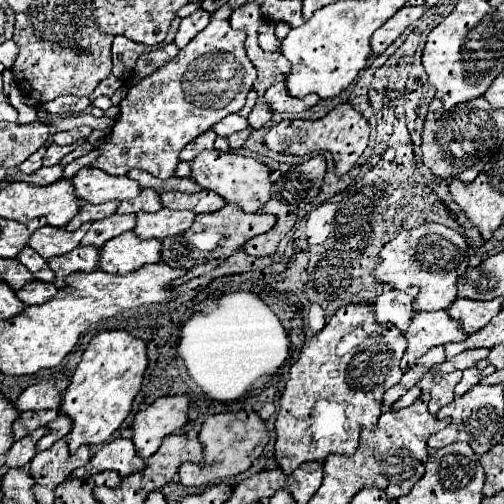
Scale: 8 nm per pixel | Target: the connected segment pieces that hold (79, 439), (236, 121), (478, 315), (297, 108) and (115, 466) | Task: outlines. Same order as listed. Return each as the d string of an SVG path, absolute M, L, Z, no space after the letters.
M103 330L91 338L73 372L71 384L61 392L59 412L71 418L71 432L65 436L71 454L75 454L81 444L103 444L121 426L141 386L145 368L147 354L143 340L133 338L125 330Z
M229 114L225 116L221 122L217 122L213 126L213 130L219 134L219 136L229 136L233 132L239 132L239 130L245 130L249 126L247 118L241 118L239 114Z
M457 298L449 308L447 314L463 324L463 332L465 336L477 332L479 328L483 328L493 316L497 316L497 312L501 310L501 300L465 300L465 298Z
M277 82L275 86L271 86L265 92L265 100L271 104L271 108L275 112L303 112L303 110L315 106L319 102L319 96L309 94L303 98L295 98L295 96L289 96L285 82Z
M115 438L107 442L83 468L77 468L73 476L87 478L105 470L119 472L119 476L129 476L129 474L141 472L143 468L145 468L145 462L141 456L137 456L133 442L125 438Z

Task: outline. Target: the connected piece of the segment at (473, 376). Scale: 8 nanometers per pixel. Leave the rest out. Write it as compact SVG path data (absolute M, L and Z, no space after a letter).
M467 368L467 370L463 370L463 378L461 378L461 382L455 386L455 394L465 394L469 388L473 388L475 384L479 384L479 378L481 378L481 370L477 370L477 368Z

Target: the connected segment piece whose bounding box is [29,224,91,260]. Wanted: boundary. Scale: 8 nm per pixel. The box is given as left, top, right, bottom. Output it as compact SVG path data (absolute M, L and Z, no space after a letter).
M83 224L79 230L69 232L65 228L55 228L55 226L43 226L39 230L33 232L29 246L41 254L45 260L51 260L55 256L67 254L73 248L79 246L79 242L83 240L83 236L87 234L87 230L91 228L91 224Z

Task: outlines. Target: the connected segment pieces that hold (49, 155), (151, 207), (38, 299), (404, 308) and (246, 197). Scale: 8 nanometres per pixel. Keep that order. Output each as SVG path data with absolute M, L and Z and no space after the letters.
M77 142L77 144L69 144L69 146L57 146L57 144L51 144L51 146L47 148L45 156L43 156L43 166L53 166L53 164L57 164L65 154L69 154L71 150L75 150L77 146L79 146L79 142Z
M143 188L137 198L121 202L121 206L117 208L117 212L119 214L129 214L129 212L159 212L161 208L163 208L161 194L153 192L149 188Z
M39 280L27 284L25 288L21 288L21 290L17 292L19 300L23 300L23 302L29 304L29 306L45 304L47 300L53 298L53 294L57 294L57 286L51 284L51 282L39 282Z
M409 288L403 292L385 290L381 296L377 296L375 302L371 302L371 306L375 310L377 324L379 326L393 324L401 332L405 332L405 328L409 326L409 320L415 314L411 308L411 302L415 296L417 296L417 288Z
M205 150L193 160L193 172L191 178L207 190L217 192L227 202L239 204L245 212L261 212L261 208L271 198L271 168L255 158L239 156L233 152L221 152L221 150Z

